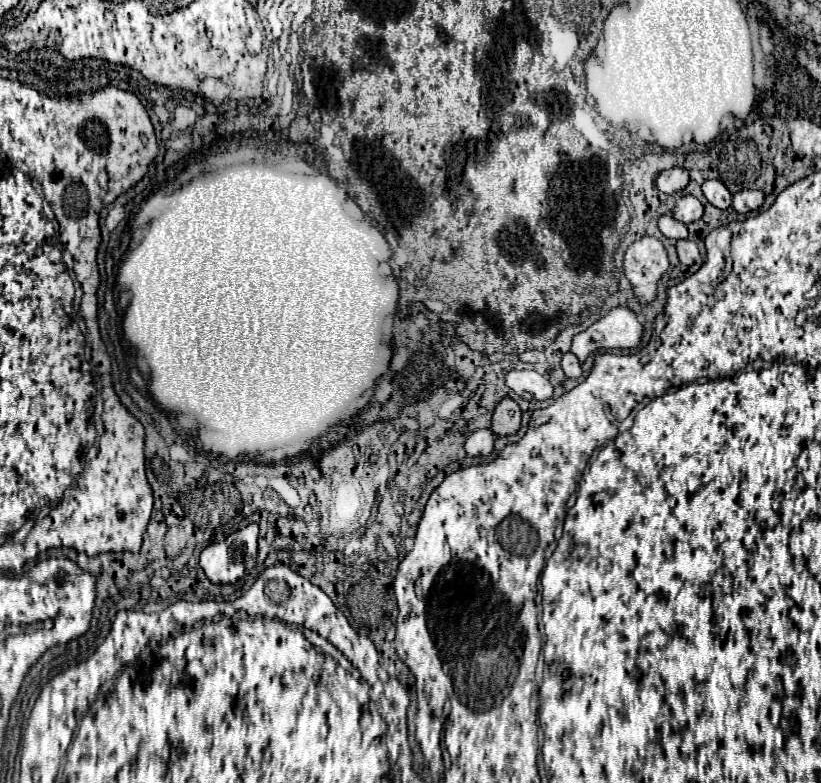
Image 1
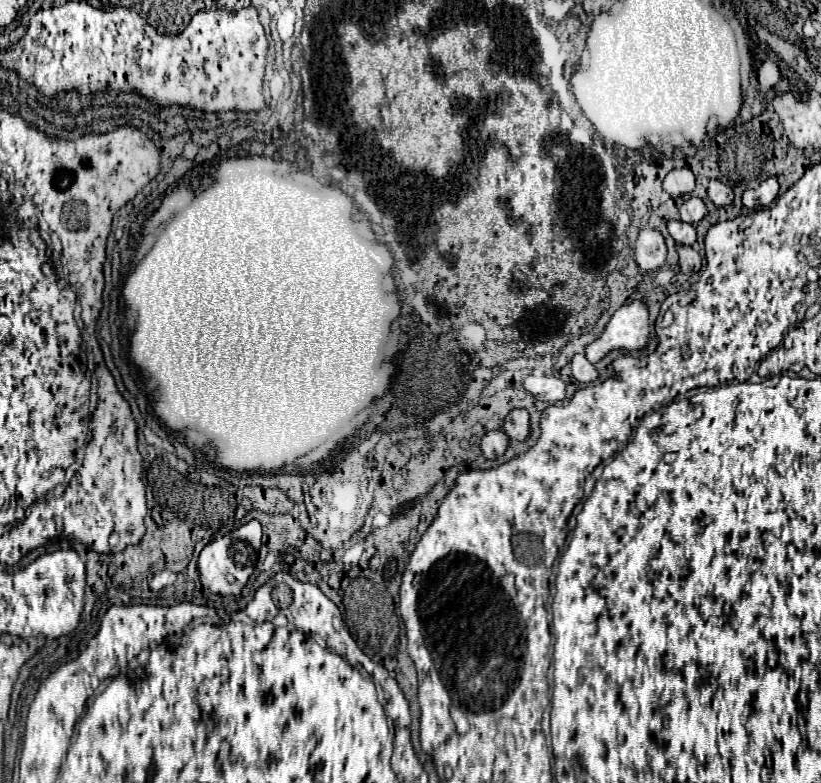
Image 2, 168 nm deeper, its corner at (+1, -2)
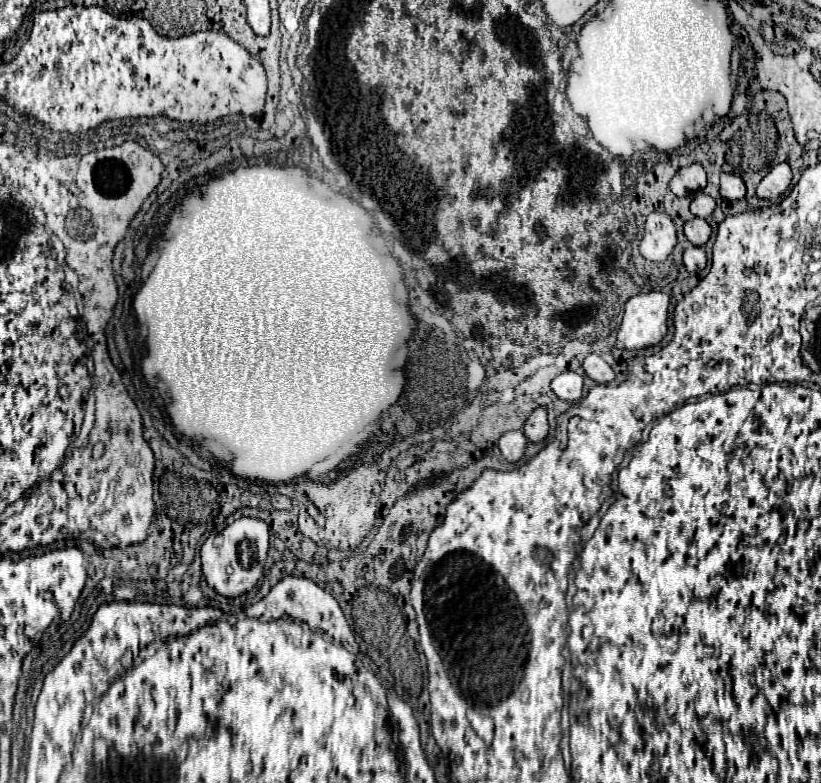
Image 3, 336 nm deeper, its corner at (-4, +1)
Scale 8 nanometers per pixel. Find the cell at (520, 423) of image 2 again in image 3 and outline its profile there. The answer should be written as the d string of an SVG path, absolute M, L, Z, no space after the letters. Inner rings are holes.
M536 408L528 420L524 422L524 436L530 442L540 442L548 434L548 420L546 420L546 408Z

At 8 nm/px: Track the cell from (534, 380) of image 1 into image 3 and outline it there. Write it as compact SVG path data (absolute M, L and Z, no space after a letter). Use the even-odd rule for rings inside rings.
M564 372L558 374L552 382L550 382L552 392L566 402L578 402L582 396L582 376L578 376L576 372Z

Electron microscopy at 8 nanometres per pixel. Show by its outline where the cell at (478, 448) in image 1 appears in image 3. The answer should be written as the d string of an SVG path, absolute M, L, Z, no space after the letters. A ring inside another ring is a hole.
M512 430L500 436L498 440L498 448L502 452L502 456L508 462L518 462L524 456L524 448L526 448L526 436L522 430Z

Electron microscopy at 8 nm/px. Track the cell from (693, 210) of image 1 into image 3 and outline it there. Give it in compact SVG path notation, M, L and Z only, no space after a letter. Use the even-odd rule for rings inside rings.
M698 192L698 194L694 196L692 204L690 204L690 212L692 212L694 216L698 216L698 218L708 218L708 216L712 214L714 206L716 206L714 198L706 196L704 192Z

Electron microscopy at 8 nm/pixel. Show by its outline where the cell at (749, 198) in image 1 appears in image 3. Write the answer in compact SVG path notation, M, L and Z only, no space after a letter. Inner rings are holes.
M778 164L762 178L762 182L756 188L756 194L758 194L758 198L776 200L788 190L790 180L792 180L790 166L788 164Z

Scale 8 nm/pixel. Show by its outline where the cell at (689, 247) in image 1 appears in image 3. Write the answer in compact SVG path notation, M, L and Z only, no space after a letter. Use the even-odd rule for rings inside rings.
M690 246L684 250L684 266L690 274L698 274L706 268L704 246Z

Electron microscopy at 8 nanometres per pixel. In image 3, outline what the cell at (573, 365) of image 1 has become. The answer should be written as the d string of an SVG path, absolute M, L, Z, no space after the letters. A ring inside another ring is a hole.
M588 354L584 364L582 364L586 376L594 382L600 382L600 384L606 384L606 382L612 382L614 380L614 370L598 356L598 354Z

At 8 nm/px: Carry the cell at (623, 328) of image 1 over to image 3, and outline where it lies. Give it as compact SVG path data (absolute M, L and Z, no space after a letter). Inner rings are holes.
M648 292L632 296L624 306L624 318L618 330L616 348L648 348L656 346L668 332L668 294Z

